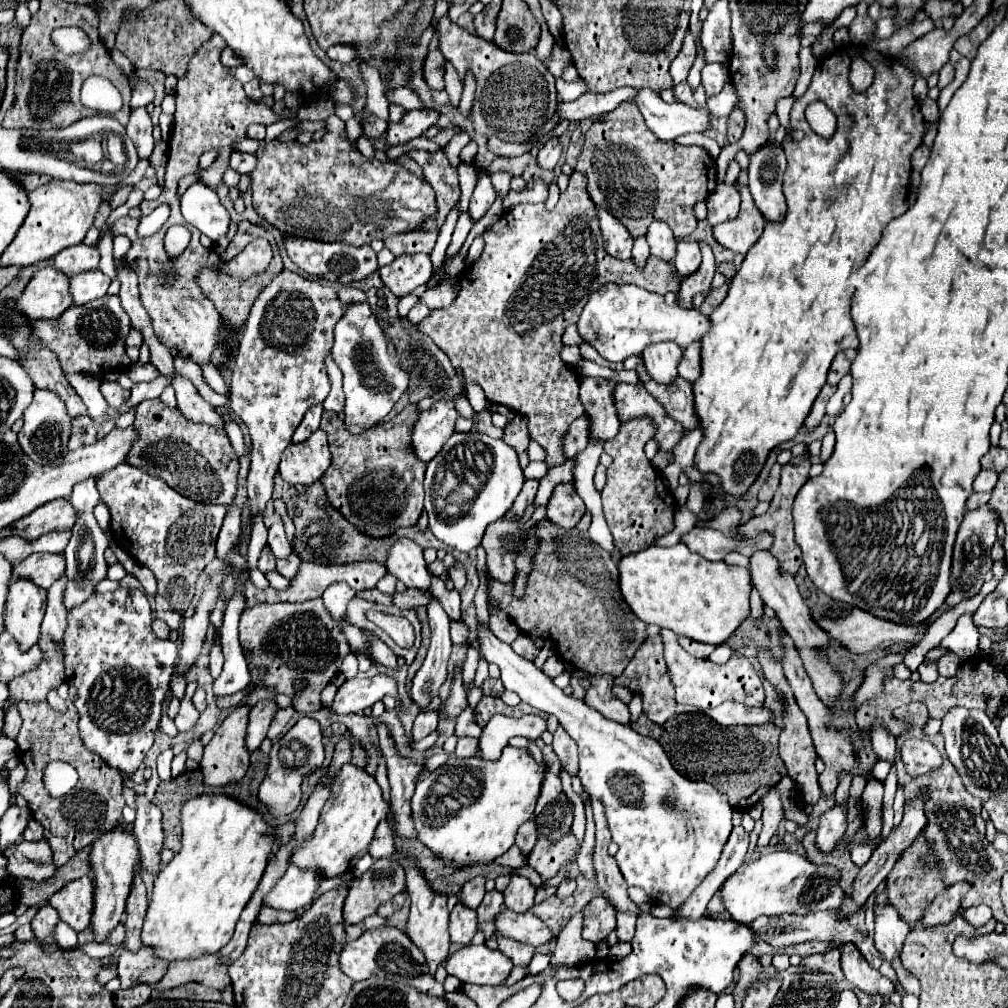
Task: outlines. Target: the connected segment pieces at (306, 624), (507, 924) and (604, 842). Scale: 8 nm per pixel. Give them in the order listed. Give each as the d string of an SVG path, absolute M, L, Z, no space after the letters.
M321 598L299 604L259 602L253 608L247 608L239 622L239 642L243 648L251 648L255 652L253 664L267 668L267 676L261 684L269 686L271 690L293 698L293 680L307 678L307 688L301 692L301 696L293 698L295 710L303 714L311 714L321 708L321 690L337 674L343 656L349 654L349 644L337 624L331 620Z
M507 908L495 916L495 936L497 938L507 936L507 938L513 938L523 944L531 944L531 946L539 948L553 938L553 932L535 914L531 914L531 912L517 914Z
M591 800L591 804L593 804L595 824L597 824L597 836L595 836L597 838L597 844L595 844L595 872L597 872L599 888L613 902L613 906L617 908L617 912L629 912L629 914L641 916L639 906L627 896L627 884L625 884L625 878L621 876L617 860L613 856L609 856L609 852L607 852L611 836L609 836L607 824L605 824L603 808L601 808L601 804L597 804L597 800Z

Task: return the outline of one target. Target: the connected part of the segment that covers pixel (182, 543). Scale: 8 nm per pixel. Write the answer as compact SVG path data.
M119 464L117 468L103 472L97 478L97 490L101 500L111 510L111 534L113 540L121 550L125 550L135 562L147 566L157 578L157 618L167 622L169 628L177 630L181 618L195 596L195 580L205 570L205 566L215 558L215 542L221 530L221 524L227 516L227 506L213 506L213 504L199 504L191 502L189 498L177 494L169 488L161 478L149 476L131 464Z

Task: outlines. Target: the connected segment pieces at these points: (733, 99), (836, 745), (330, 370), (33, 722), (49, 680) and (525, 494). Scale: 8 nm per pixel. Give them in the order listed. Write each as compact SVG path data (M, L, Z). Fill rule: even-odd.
M727 82L727 86L719 94L715 94L707 100L707 110L709 110L711 118L725 118L725 116L729 116L729 112L735 106L737 106L737 96L733 94L731 82Z
M783 636L783 644L787 646L787 654L783 658L783 668L785 668L785 678L789 680L789 686L795 694L795 700L799 704L799 708L803 710L803 714L807 716L809 720L809 730L811 730L811 736L813 736L813 742L815 742L815 750L819 754L819 758L825 762L825 772L819 774L819 784L821 784L821 790L825 794L831 794L835 788L837 788L837 774L841 770L853 770L853 746L843 740L843 736L839 736L837 730L833 730L833 726L829 724L829 714L827 714L827 708L825 704L819 700L819 696L815 694L813 690L813 684L803 668L803 662L799 658L799 652L793 650L793 640L789 636Z
M327 356L325 358L325 366L327 366L327 374L331 380L331 392L325 398L323 406L325 410L333 410L333 412L341 412L343 404L345 404L345 394L343 394L343 374L337 368L337 364L333 364L333 358Z
M19 708L19 714L23 718L23 726L17 736L17 746L21 760L27 766L27 778L19 786L19 794L29 802L33 818L41 822L45 838L63 836L79 852L121 824L121 810L125 806L121 792L123 774L83 744L79 734L79 714L75 708L65 714L53 708ZM53 760L69 762L79 772L77 786L61 798L49 796L43 784L43 770Z
M41 636L39 642L41 648L45 648L47 658L29 674L17 676L9 682L9 696L17 702L43 702L47 700L49 690L55 690L65 682L61 646L55 644L49 636Z
M527 480L527 482L525 482L525 486L523 486L521 494L517 496L517 500L515 500L513 508L503 516L503 520L505 520L505 522L515 522L515 520L519 520L519 518L525 514L525 510L533 506L537 486L539 486L539 480Z

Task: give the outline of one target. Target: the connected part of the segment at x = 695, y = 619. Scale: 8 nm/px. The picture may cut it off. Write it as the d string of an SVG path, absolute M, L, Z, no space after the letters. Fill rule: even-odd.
M683 542L671 548L651 546L623 556L619 562L621 592L639 620L669 628L697 642L719 646L749 616L751 576L743 566L731 566L723 560L705 560L685 546Z

